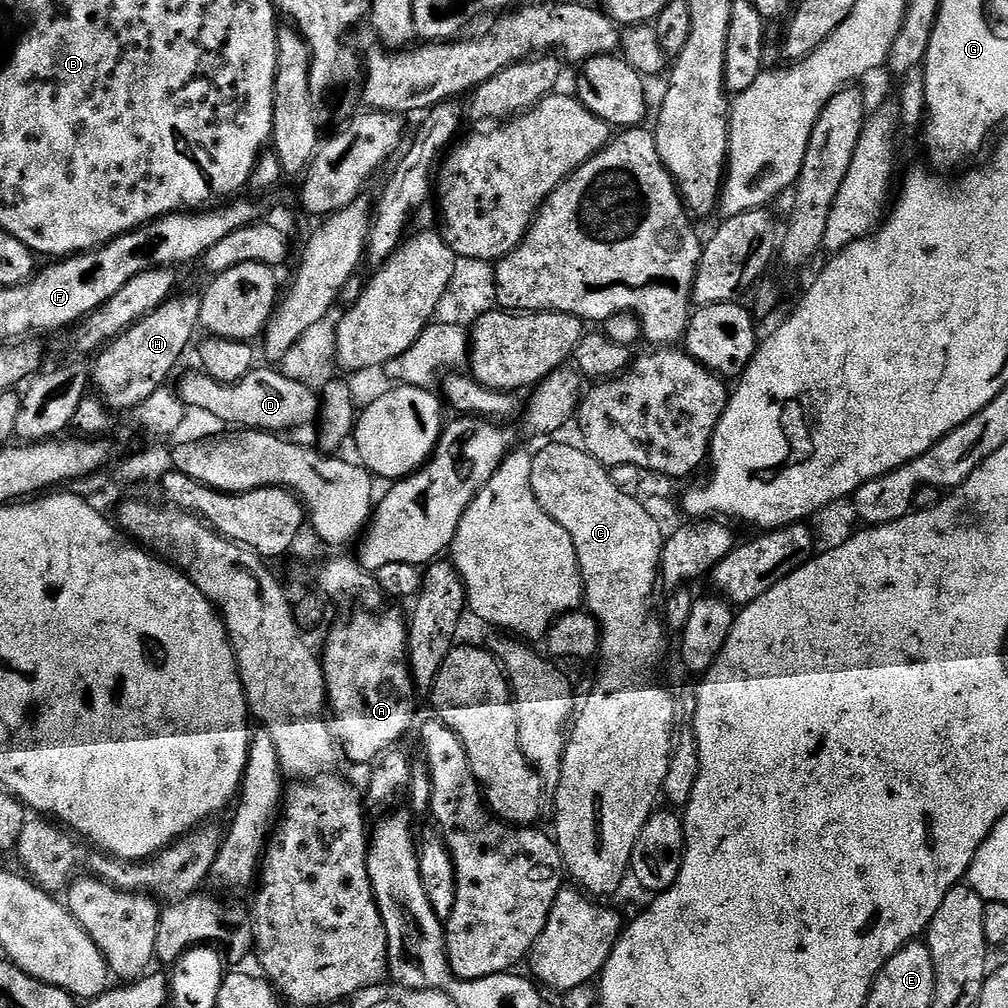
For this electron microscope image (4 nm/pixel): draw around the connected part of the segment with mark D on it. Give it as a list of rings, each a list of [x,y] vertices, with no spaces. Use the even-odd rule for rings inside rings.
[[[257,367],[246,374],[246,378],[233,384],[223,384],[205,376],[203,371],[195,370],[181,378],[178,395],[189,409],[197,408],[224,424],[232,424],[228,426],[236,430],[288,434],[291,428],[300,428],[311,420],[313,423],[320,415],[317,389],[309,384],[294,382],[294,378],[286,378],[284,372],[272,368]]]

